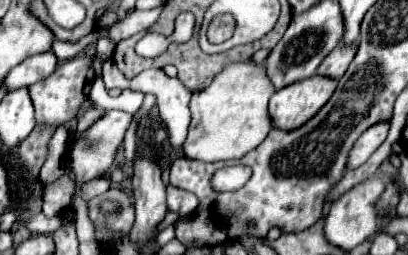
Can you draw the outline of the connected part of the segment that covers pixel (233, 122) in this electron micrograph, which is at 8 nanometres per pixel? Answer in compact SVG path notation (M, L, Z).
M228 63L214 75L212 83L204 91L192 95L192 123L182 145L184 157L198 161L228 161L242 159L248 151L256 149L272 131L268 101L274 91L276 89L264 71L264 63Z

